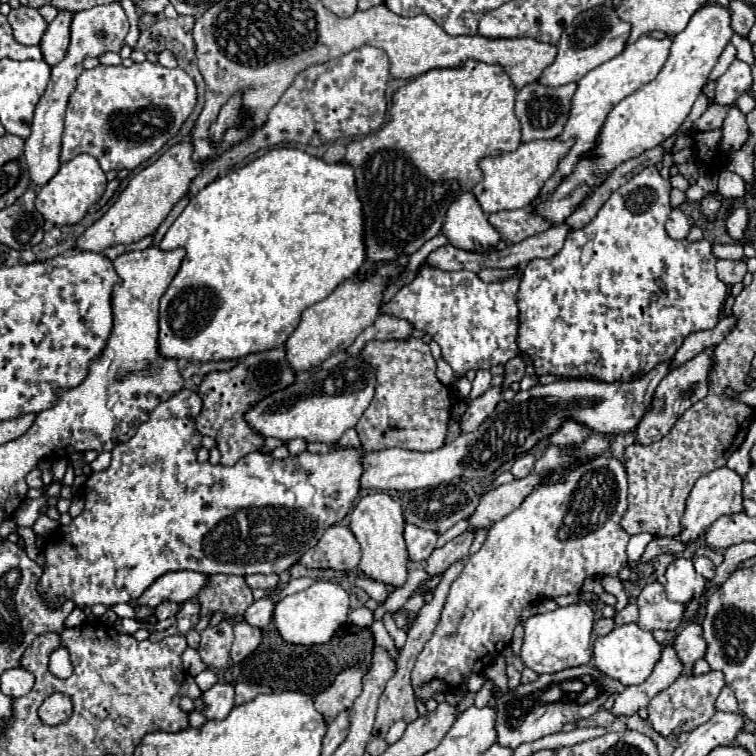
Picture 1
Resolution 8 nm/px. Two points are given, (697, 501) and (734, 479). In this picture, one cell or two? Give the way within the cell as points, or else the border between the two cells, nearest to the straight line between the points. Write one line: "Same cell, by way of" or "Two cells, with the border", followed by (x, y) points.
Same cell, by way of (706, 494)

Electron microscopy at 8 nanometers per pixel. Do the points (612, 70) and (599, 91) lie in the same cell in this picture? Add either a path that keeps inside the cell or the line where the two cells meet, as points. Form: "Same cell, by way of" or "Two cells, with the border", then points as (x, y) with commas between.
Same cell, by way of (605, 81)

